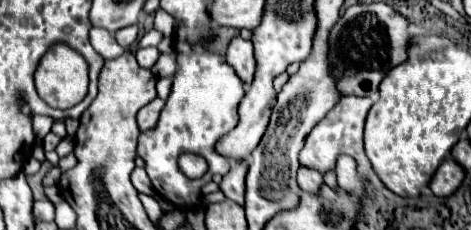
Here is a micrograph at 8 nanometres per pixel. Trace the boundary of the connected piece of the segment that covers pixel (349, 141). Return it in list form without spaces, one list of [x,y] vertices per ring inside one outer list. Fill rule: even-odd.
[[[340,96],[340,104],[336,104],[336,108],[332,108],[332,112],[328,112],[326,120],[316,124],[316,128],[312,128],[312,132],[308,134],[308,140],[304,144],[304,156],[300,158],[302,166],[308,168],[316,168],[322,174],[326,170],[334,170],[336,166],[336,158],[340,154],[348,154],[358,162],[358,172],[364,178],[374,178],[374,170],[370,160],[364,154],[364,142],[362,142],[362,134],[364,134],[364,122],[368,116],[368,110],[372,108],[372,98],[364,98],[364,96]]]

